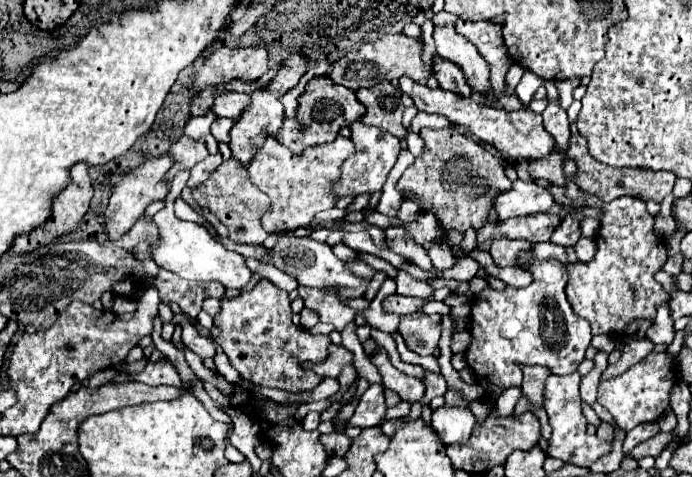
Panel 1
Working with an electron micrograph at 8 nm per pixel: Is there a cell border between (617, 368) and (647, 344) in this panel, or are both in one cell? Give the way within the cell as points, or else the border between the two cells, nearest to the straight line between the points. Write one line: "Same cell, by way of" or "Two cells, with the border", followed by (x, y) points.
Same cell, by way of (633, 360)

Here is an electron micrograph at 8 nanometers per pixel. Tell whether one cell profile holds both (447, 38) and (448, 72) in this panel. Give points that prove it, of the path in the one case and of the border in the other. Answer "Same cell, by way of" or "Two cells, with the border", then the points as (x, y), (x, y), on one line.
Two cells, with the border (437, 55), (456, 63), (463, 70), (465, 79), (474, 93)

